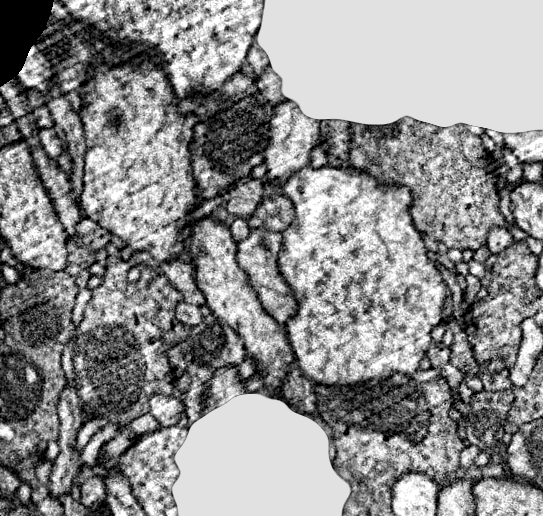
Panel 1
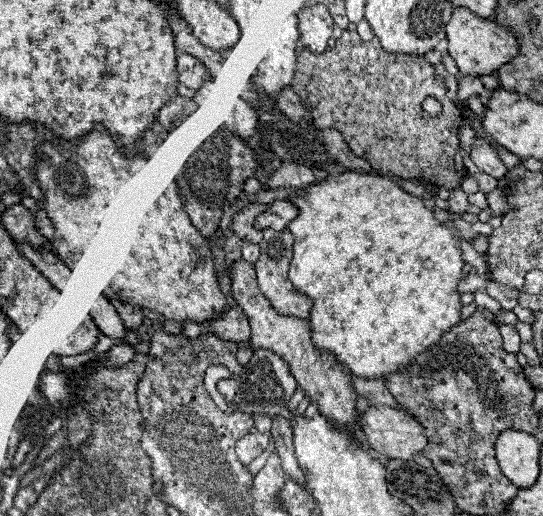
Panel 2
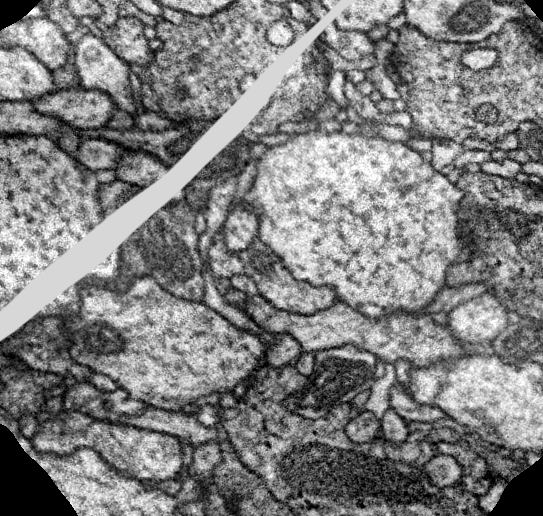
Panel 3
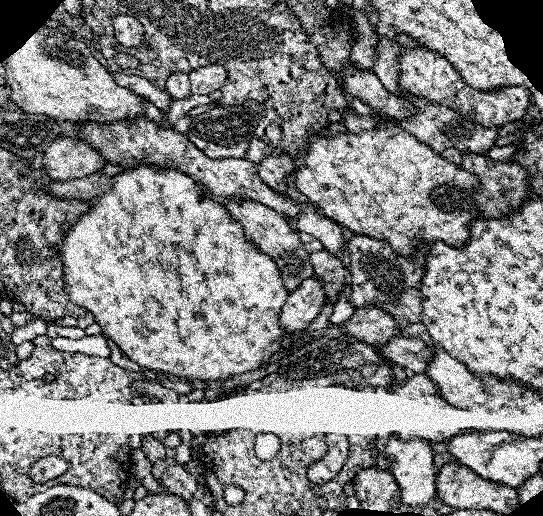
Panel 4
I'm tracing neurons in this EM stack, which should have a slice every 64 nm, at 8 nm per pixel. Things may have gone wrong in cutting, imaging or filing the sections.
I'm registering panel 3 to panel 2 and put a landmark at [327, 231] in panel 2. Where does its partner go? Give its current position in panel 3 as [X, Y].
[291, 219]

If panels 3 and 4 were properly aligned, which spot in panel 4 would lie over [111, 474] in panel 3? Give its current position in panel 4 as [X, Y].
[459, 57]

